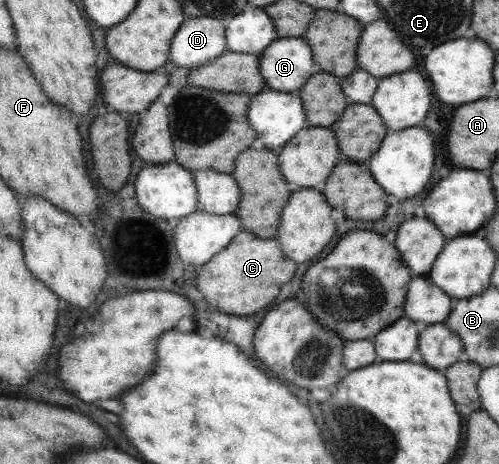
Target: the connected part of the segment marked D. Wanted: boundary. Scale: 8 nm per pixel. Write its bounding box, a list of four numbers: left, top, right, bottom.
[169,18,225,68]

